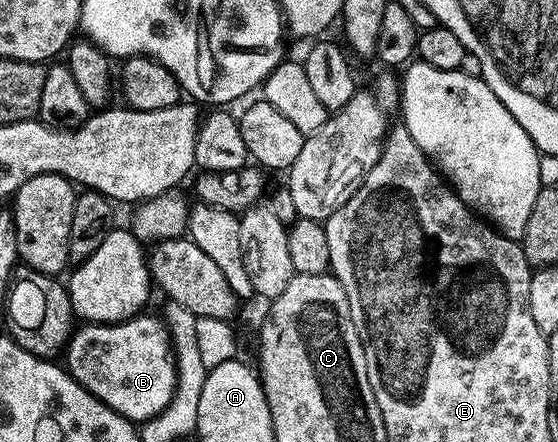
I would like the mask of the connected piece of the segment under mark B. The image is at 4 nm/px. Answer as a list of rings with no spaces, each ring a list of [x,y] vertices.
[[[138,314],[115,324],[82,323],[64,349],[64,367],[95,398],[111,406],[123,418],[144,422],[169,405],[177,385],[169,331],[157,315]]]

